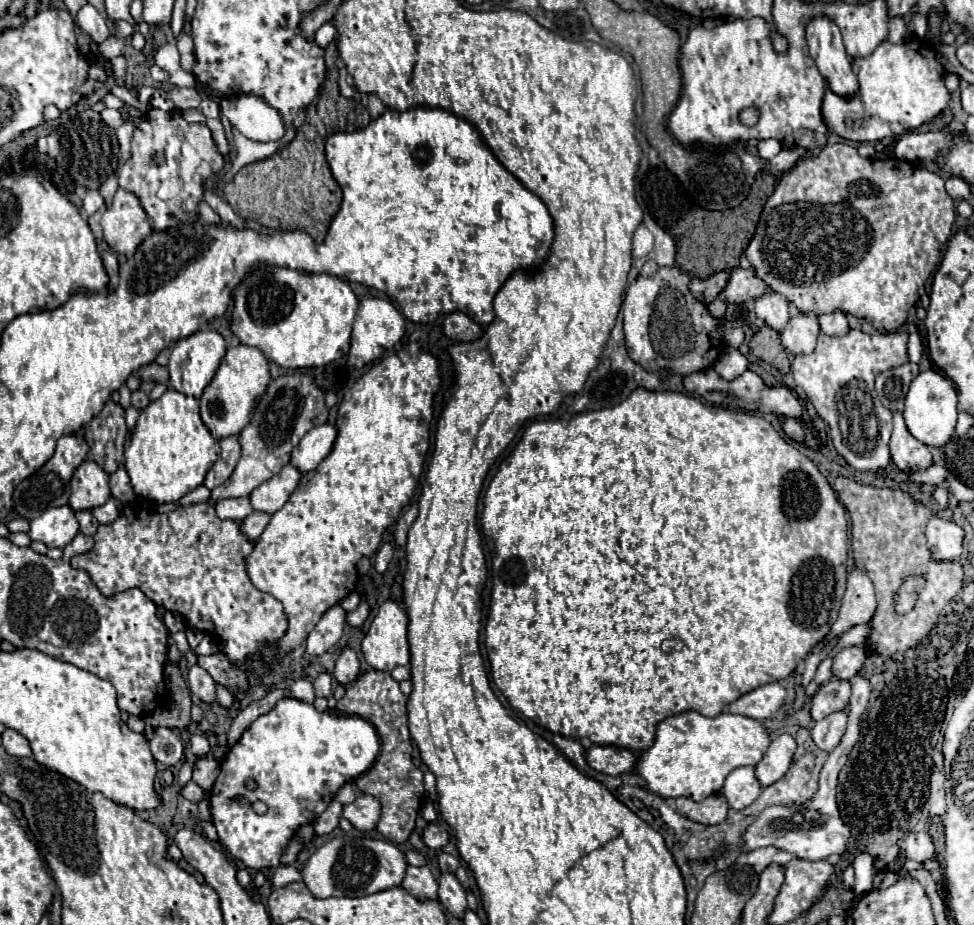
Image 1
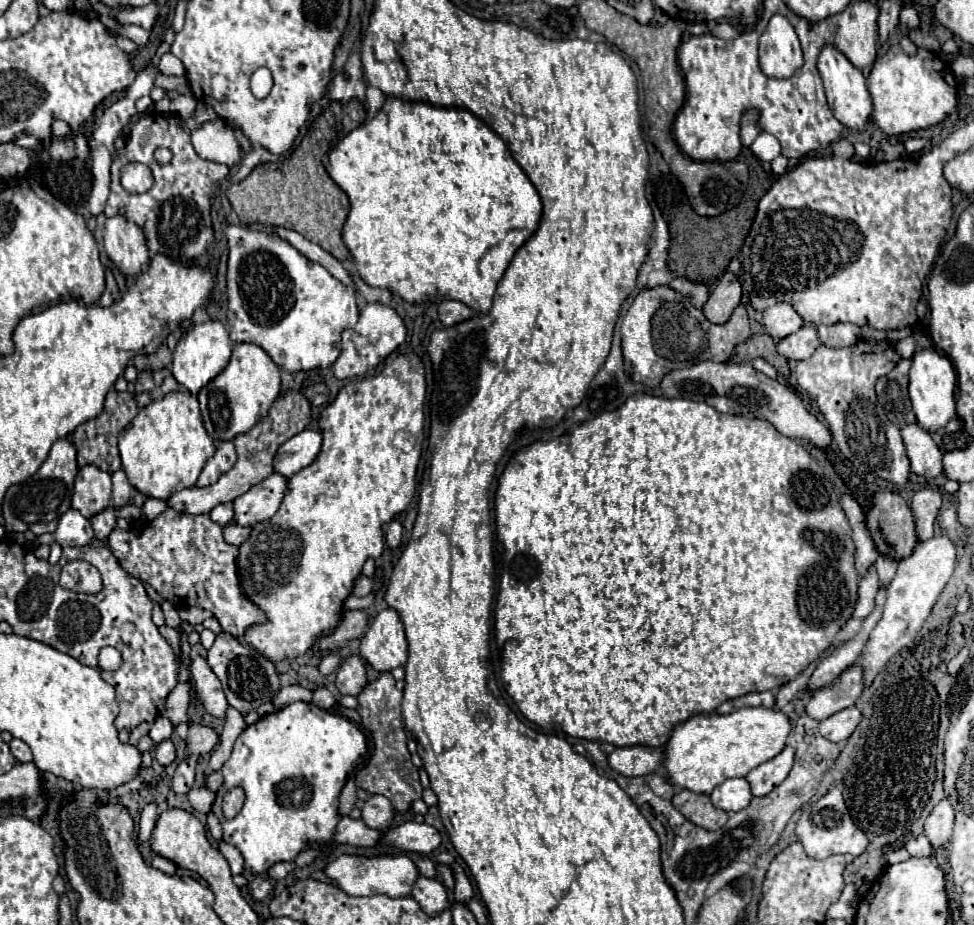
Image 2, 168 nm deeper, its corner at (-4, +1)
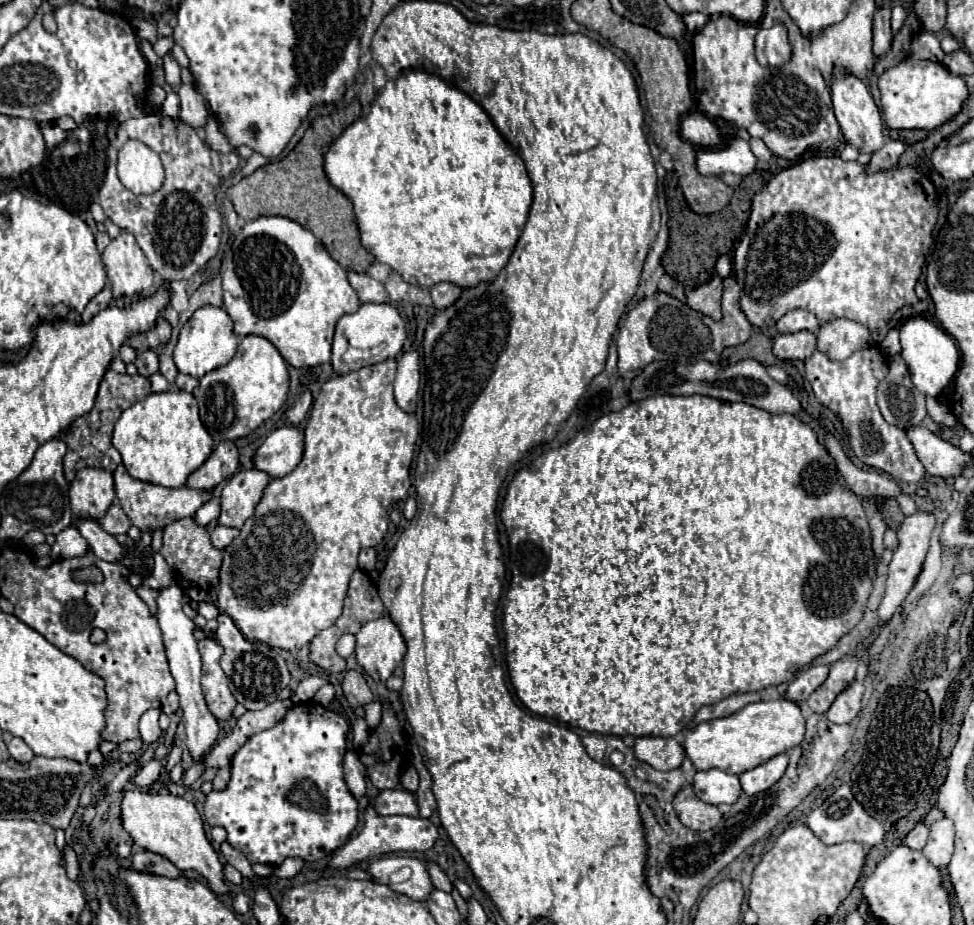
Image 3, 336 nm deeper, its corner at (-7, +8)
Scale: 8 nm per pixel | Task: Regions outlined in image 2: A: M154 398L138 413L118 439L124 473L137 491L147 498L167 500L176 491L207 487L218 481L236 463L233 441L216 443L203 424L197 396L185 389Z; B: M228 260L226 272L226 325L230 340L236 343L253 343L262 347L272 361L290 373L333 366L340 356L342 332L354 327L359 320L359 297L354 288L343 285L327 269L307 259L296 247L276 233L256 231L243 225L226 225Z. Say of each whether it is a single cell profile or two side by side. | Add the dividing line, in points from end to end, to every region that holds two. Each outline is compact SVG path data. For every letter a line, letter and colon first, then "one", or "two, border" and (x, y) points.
A: two, border (216, 443), (216, 448), (203, 465), (195, 485)
B: one

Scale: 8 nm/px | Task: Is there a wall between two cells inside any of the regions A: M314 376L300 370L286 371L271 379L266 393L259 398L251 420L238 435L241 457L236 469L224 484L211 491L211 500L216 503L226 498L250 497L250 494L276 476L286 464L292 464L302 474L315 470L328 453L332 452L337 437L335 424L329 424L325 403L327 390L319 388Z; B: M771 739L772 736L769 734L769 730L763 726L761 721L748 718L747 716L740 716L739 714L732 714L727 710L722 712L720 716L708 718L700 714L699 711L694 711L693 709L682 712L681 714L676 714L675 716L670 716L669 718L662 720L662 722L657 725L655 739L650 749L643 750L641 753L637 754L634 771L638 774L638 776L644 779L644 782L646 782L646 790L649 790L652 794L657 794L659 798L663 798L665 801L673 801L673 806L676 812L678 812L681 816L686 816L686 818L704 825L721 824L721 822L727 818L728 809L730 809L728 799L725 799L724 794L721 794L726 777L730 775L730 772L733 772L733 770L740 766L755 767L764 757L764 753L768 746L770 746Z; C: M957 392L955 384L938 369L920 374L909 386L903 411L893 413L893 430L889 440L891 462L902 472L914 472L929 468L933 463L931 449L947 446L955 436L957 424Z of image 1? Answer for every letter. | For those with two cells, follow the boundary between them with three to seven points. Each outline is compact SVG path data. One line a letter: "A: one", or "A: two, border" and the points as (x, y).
A: two, border (326, 422), (312, 427), (299, 440), (291, 450), (289, 462)
B: two, border (720, 793), (712, 793), (700, 801), (684, 796), (676, 797), (673, 801)
C: two, border (903, 411), (902, 416), (907, 429), (919, 441), (922, 441), (931, 448)

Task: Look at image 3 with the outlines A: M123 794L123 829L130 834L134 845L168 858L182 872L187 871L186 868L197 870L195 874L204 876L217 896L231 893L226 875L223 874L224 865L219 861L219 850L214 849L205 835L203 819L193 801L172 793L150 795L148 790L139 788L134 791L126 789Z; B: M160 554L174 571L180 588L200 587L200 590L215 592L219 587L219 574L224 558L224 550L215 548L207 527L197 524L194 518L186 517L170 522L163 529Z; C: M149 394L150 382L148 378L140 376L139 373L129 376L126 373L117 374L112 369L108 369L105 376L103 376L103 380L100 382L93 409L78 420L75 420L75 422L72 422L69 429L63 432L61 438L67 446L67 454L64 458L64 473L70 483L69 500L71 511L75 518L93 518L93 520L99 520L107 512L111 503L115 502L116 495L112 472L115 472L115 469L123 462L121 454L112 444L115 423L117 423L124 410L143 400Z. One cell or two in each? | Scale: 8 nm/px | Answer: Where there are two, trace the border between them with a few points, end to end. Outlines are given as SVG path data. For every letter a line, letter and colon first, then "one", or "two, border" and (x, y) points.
A: one
B: one
C: two, border (111, 473), (102, 467), (87, 466), (79, 469), (70, 482)

